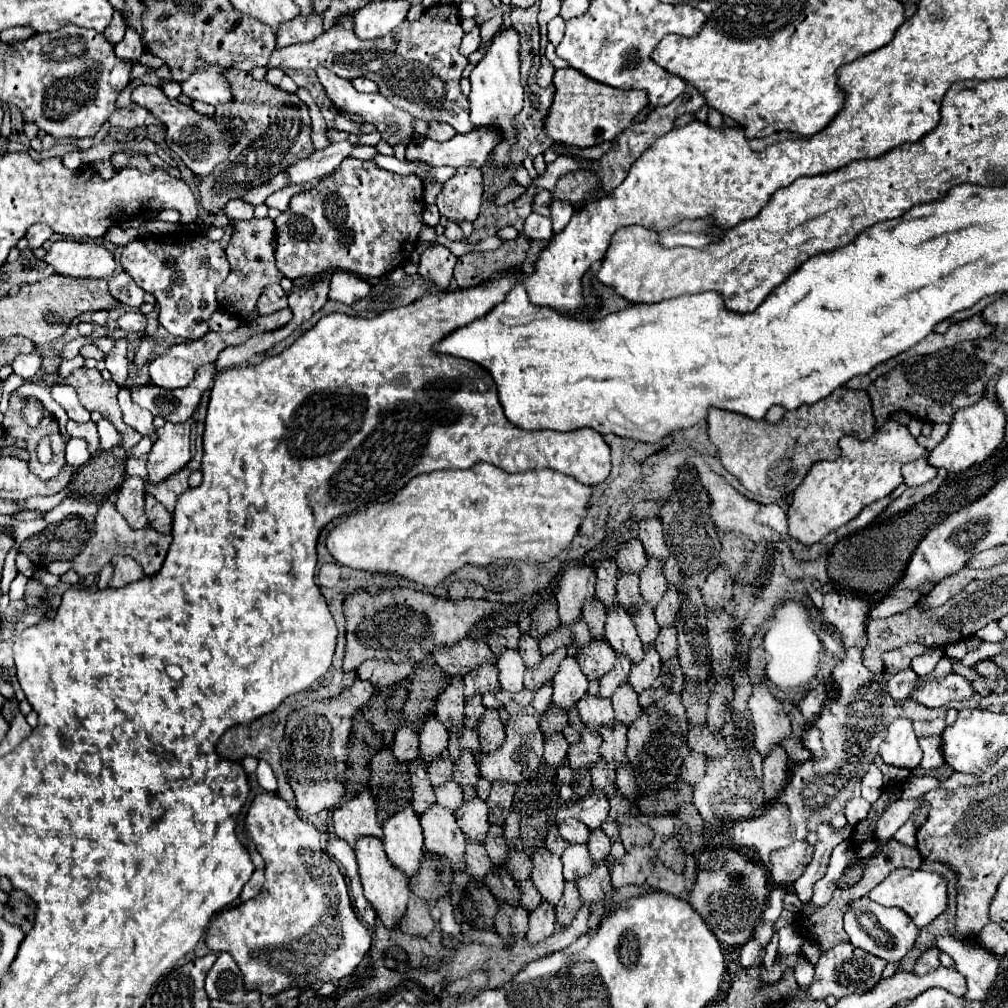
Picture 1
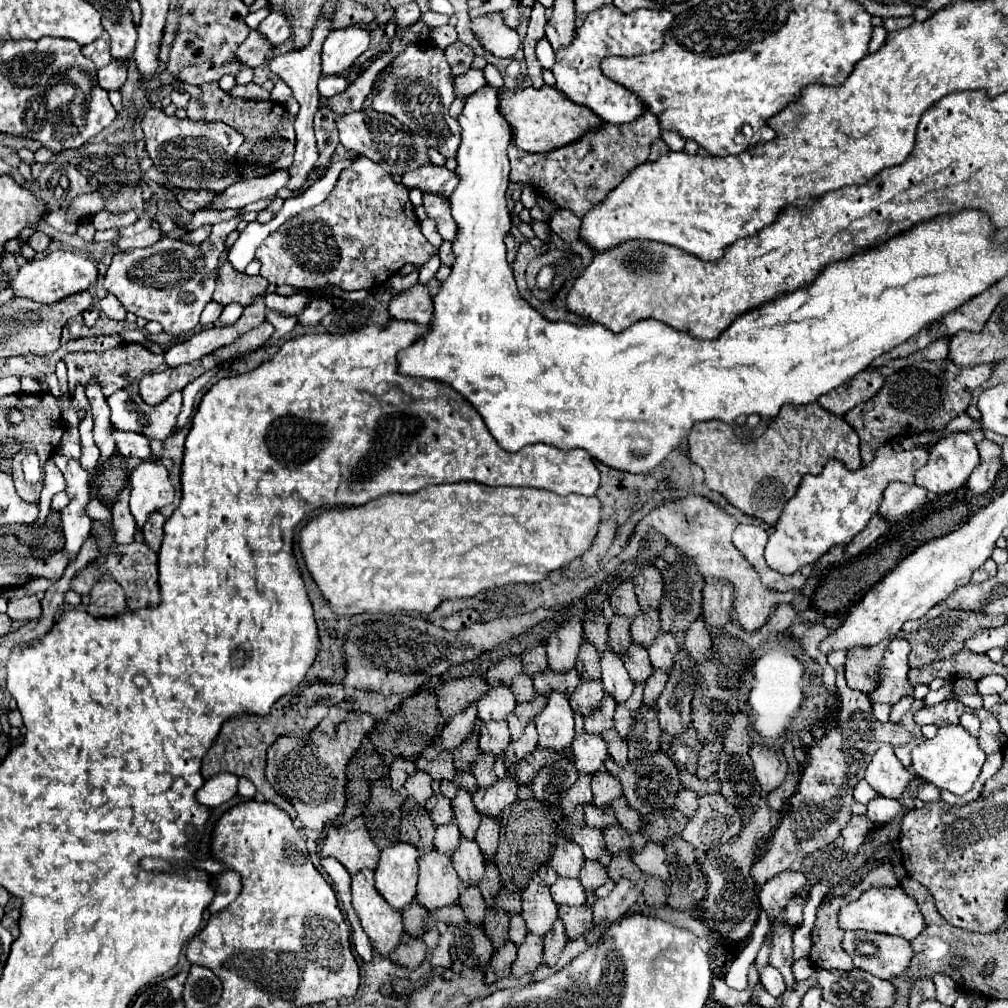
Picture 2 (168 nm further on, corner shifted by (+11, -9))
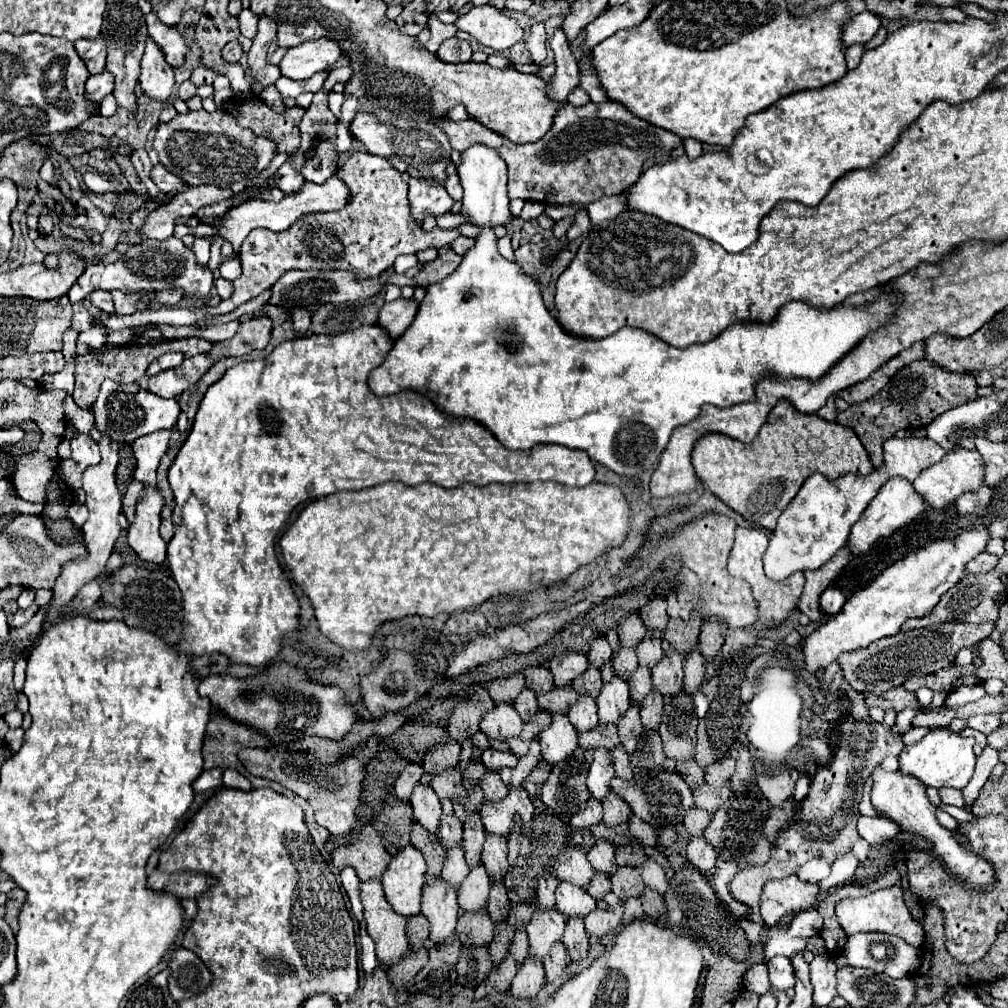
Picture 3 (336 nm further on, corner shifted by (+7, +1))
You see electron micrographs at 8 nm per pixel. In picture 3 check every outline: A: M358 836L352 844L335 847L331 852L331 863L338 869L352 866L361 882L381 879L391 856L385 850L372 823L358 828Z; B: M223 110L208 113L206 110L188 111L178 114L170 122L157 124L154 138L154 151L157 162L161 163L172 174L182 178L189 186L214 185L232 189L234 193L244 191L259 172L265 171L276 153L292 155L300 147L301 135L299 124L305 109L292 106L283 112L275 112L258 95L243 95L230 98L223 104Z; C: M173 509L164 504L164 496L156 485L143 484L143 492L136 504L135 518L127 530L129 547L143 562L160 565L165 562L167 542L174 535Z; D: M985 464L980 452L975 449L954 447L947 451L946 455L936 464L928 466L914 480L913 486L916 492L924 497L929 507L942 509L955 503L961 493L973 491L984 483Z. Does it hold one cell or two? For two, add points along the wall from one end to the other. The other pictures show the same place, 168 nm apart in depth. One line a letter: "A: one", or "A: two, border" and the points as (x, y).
A: one
B: two, border (223, 110), (240, 125), (268, 139), (274, 145), (277, 152)
C: two, border (165, 505), (160, 511), (158, 533), (166, 542)
D: one

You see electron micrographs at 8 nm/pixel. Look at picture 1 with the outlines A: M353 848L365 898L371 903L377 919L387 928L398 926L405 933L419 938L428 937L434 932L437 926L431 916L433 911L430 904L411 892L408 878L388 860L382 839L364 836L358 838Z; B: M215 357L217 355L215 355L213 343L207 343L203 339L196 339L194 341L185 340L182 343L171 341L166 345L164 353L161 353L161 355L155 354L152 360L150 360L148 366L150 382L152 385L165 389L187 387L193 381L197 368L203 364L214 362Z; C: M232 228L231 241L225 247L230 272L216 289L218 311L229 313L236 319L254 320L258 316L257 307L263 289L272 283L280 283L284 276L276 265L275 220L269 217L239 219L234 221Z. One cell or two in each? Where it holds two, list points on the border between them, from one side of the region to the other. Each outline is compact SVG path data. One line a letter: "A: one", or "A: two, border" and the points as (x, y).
A: two, border (410, 890), (408, 892), (406, 908), (397, 923), (398, 925)
B: one
C: one

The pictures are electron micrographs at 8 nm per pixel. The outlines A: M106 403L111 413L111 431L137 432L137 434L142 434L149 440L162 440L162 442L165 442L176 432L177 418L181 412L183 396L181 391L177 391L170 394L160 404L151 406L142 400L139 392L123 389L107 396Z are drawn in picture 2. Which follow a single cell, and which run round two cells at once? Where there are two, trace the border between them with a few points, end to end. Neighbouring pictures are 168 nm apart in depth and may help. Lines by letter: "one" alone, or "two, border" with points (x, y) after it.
A: one

